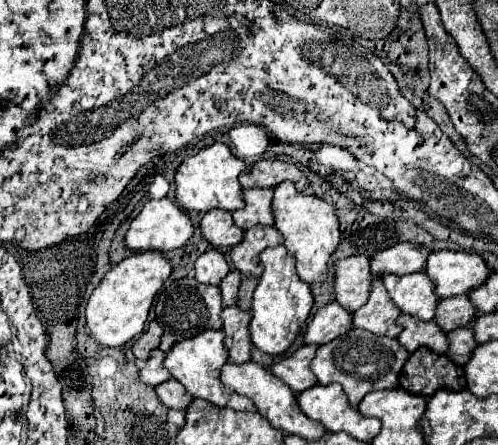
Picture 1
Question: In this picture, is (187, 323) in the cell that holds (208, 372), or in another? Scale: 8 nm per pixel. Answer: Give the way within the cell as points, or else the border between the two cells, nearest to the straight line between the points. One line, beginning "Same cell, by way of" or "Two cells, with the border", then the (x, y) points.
Two cells, with the border (165, 354), (175, 342), (195, 337), (206, 329), (221, 330)

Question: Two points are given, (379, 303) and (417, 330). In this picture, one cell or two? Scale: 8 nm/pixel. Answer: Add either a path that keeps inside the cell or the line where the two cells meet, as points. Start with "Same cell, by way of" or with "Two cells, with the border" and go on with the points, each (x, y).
Two cells, with the border (397, 338), (398, 335), (401, 333), (401, 327), (397, 324), (398, 317), (401, 314)

